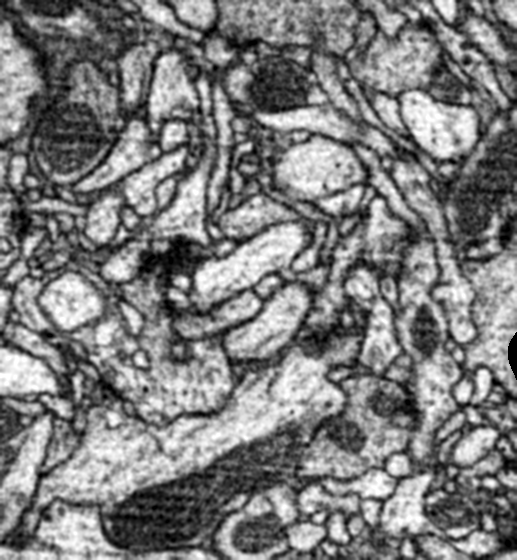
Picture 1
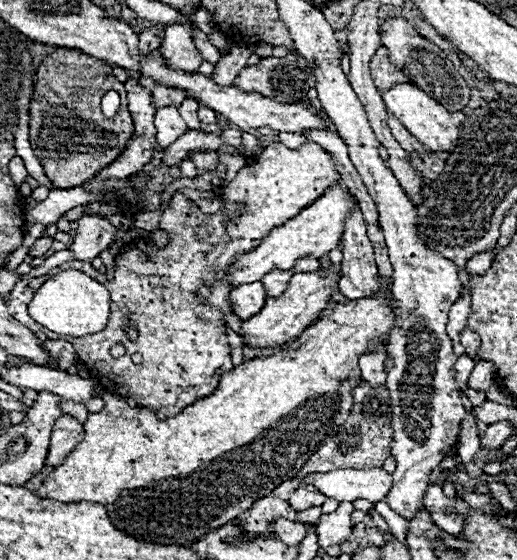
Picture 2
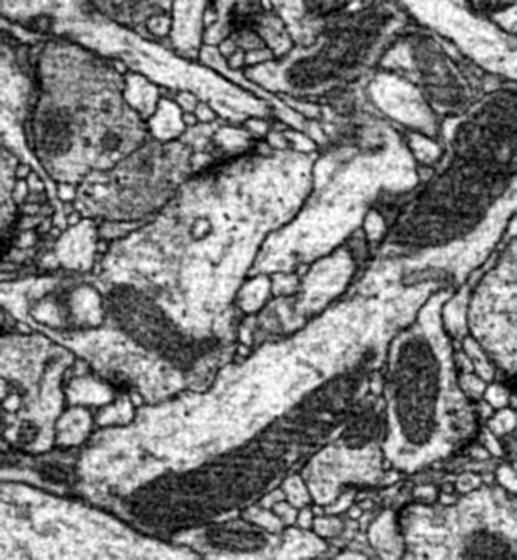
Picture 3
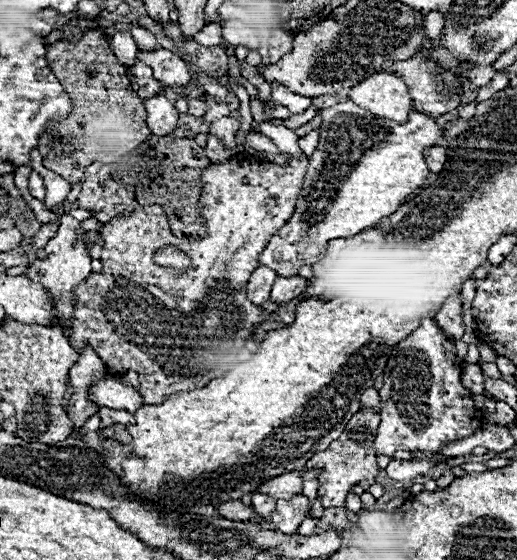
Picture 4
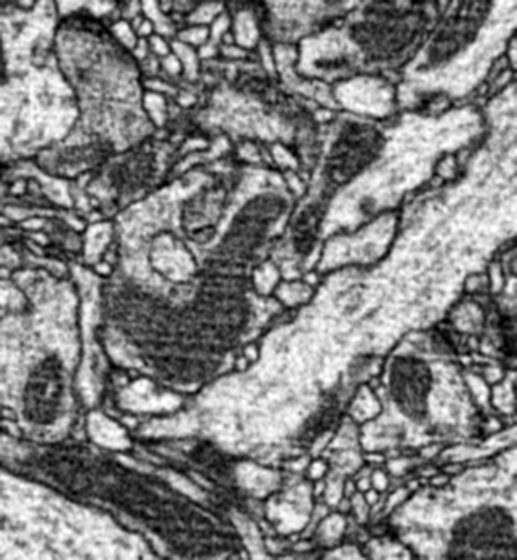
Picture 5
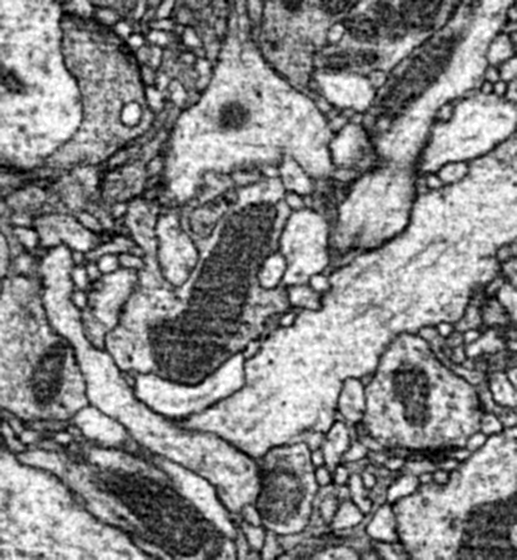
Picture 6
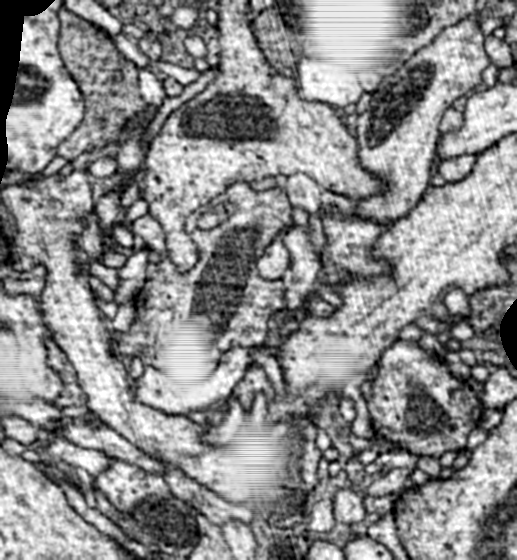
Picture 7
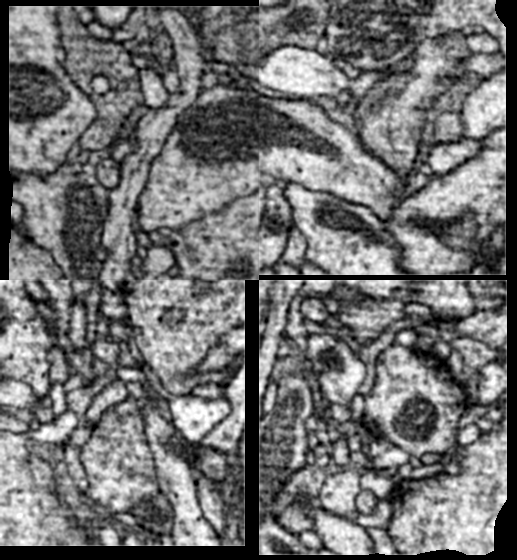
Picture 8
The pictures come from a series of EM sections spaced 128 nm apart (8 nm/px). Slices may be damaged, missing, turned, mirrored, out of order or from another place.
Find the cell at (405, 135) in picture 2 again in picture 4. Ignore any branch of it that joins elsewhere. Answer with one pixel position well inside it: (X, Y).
(436, 156)

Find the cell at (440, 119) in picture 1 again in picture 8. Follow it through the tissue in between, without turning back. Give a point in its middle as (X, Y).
(305, 73)

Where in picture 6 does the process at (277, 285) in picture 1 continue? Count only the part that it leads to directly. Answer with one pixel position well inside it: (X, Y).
(302, 297)

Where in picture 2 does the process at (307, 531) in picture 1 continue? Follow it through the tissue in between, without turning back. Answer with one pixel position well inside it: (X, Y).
(290, 532)

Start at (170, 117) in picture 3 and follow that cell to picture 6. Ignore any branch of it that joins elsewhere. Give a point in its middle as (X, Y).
(156, 103)

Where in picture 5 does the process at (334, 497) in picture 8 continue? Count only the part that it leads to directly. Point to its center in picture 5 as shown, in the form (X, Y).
(330, 534)

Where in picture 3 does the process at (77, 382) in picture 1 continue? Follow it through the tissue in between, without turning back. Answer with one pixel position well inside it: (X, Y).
(199, 460)

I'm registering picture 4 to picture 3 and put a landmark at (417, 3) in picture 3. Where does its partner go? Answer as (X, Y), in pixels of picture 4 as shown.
(417, 3)

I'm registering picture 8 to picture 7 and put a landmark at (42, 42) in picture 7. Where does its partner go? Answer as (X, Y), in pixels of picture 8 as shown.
(51, 48)

